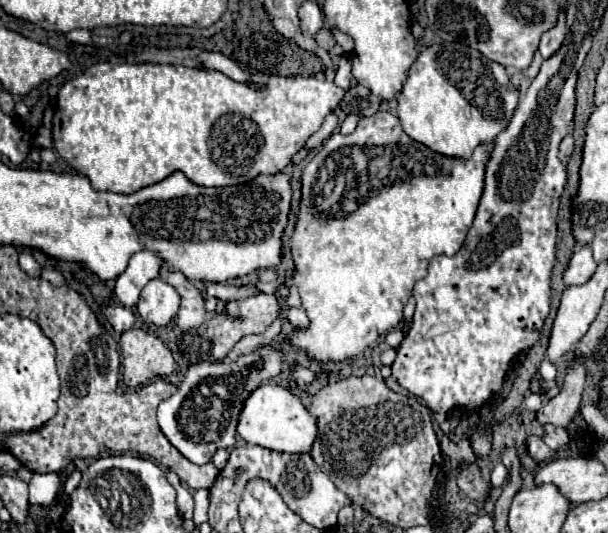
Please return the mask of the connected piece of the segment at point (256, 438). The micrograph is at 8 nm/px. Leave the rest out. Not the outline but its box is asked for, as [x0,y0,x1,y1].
[238,383,318,453]

